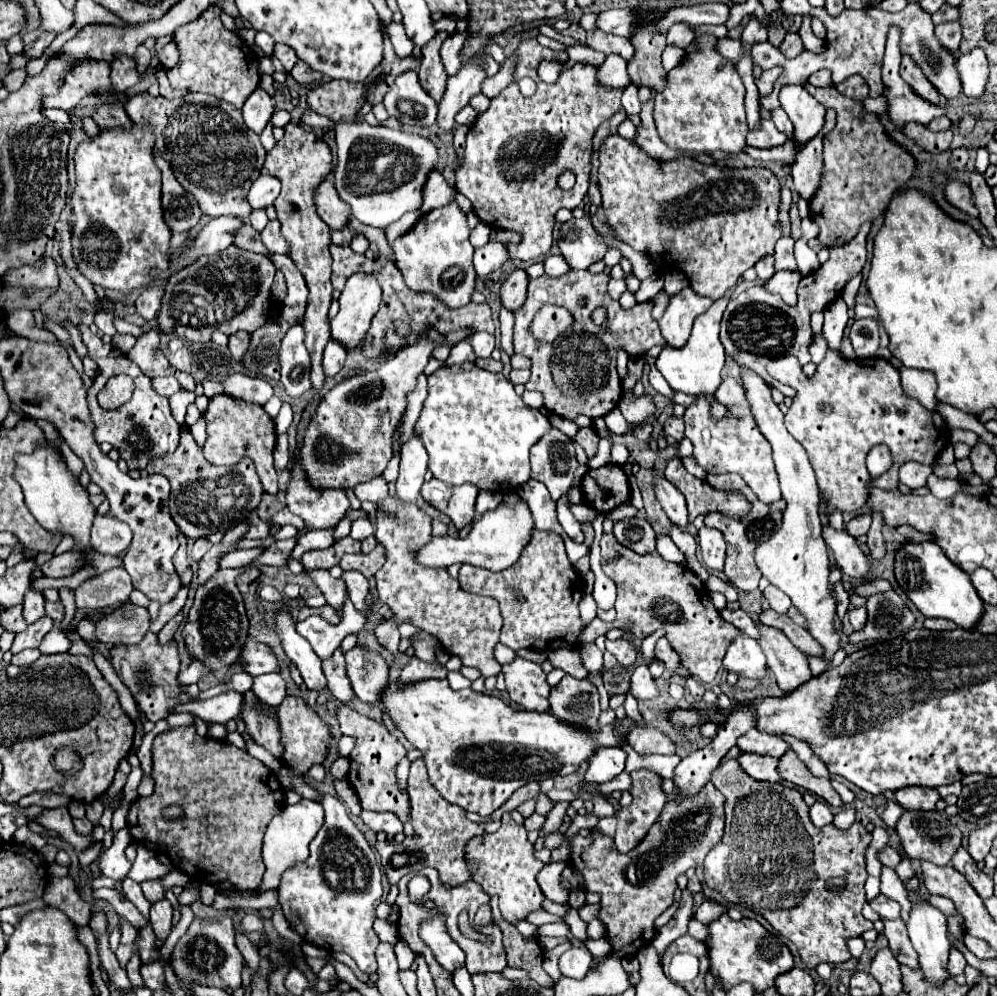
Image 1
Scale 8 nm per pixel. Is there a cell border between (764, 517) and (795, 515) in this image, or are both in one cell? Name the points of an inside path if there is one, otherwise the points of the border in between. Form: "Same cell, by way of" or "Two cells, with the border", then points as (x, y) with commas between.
Two cells, with the border (763, 577), (760, 569), (756, 566), (754, 554), (756, 548), (762, 542), (771, 538), (781, 528), (783, 513), (787, 506), (786, 501), (783, 499)

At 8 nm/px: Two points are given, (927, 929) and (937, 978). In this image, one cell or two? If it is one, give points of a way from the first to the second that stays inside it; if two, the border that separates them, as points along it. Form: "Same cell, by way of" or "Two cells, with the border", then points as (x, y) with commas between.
Same cell, by way of (933, 953)

